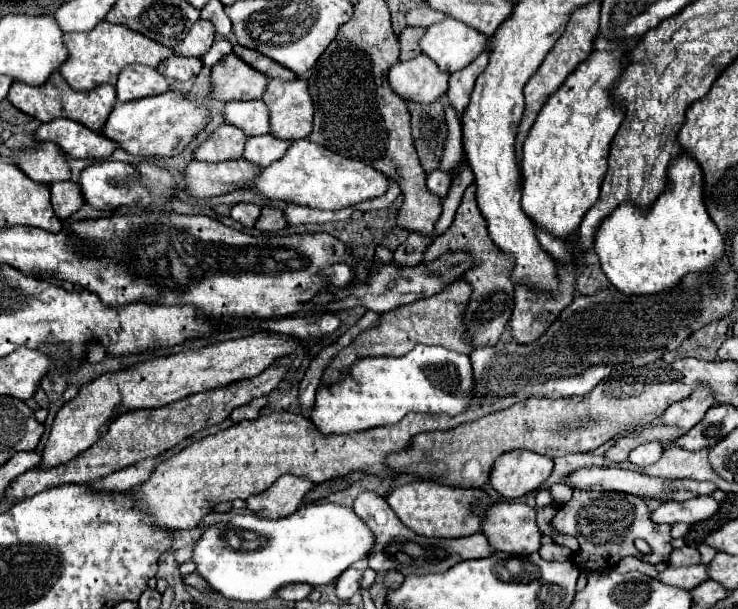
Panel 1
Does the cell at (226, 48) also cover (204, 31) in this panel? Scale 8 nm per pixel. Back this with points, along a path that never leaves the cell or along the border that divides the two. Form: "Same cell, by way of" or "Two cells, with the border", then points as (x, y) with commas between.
Two cells, with the border (201, 58), (206, 53), (208, 53), (210, 47), (212, 47), (214, 41), (217, 40), (218, 37)

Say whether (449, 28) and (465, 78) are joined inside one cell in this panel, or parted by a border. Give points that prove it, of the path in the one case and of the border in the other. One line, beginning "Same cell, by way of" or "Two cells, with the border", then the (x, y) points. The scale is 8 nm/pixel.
Two cells, with the border (450, 74), (455, 73), (456, 71), (463, 69), (464, 67), (467, 67), (468, 65), (470, 65), (470, 63), (473, 63), (485, 50), (488, 49)

